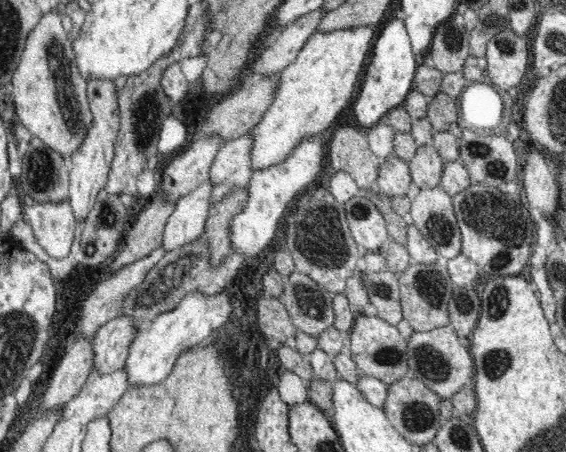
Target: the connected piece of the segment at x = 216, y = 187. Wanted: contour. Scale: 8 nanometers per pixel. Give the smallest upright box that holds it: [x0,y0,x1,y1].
[208,134,254,205]

